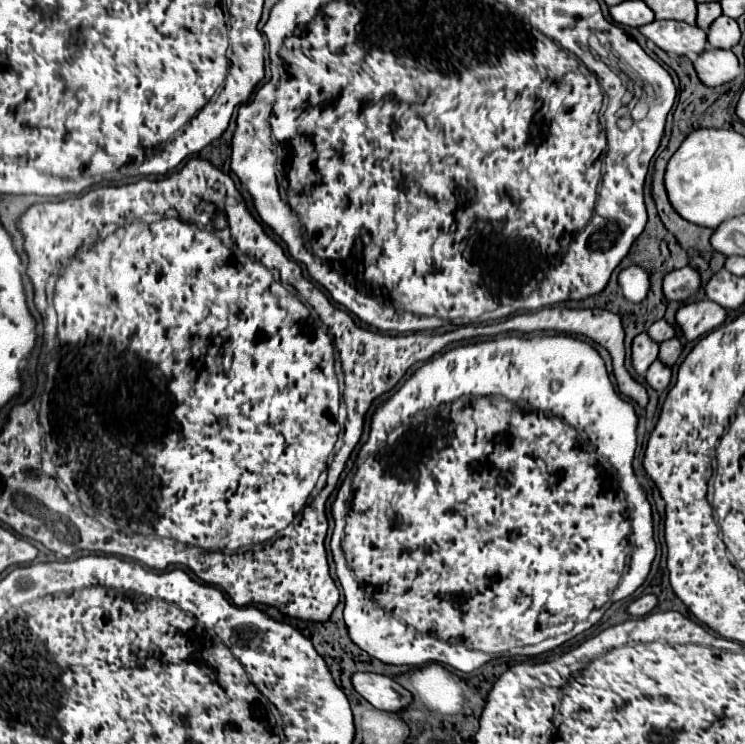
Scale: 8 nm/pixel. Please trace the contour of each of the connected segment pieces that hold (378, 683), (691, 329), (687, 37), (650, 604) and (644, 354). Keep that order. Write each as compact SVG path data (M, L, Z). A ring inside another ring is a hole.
M358 672L352 676L352 684L362 698L366 698L374 708L386 712L400 712L412 704L412 694L398 690L396 682L382 674Z
M712 300L684 304L676 312L676 322L680 324L680 328L688 340L696 340L696 338L712 332L714 328L724 324L726 318L728 318L728 312Z
M654 20L646 26L640 26L638 30L658 48L678 56L688 56L690 52L702 54L708 42L708 36L702 28L678 20Z
M646 594L646 596L640 596L638 600L634 600L634 602L628 606L628 612L634 614L634 616L644 616L644 614L652 612L656 606L658 606L658 596Z
M642 332L642 334L638 334L634 338L634 344L632 344L632 364L634 364L634 368L636 368L636 372L640 376L644 376L646 370L650 368L650 364L654 360L658 360L658 350L660 350L660 346L646 332Z

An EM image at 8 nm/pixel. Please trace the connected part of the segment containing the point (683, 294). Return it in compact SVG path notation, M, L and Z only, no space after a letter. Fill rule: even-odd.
M692 266L674 270L664 278L664 296L668 300L684 302L698 290L700 290L700 274Z

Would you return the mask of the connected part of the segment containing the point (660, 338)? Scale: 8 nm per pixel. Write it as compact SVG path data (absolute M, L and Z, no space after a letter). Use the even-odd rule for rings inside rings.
M658 320L654 322L650 328L648 328L650 336L656 340L656 342L664 342L664 340L670 340L676 336L676 330L672 324L668 324L666 320Z

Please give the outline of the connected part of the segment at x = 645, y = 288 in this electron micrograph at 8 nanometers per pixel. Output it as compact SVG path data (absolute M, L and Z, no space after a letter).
M630 266L630 268L622 270L618 274L618 284L620 284L626 300L630 300L634 304L642 302L650 292L650 276L652 276L652 272L648 272L642 266Z

